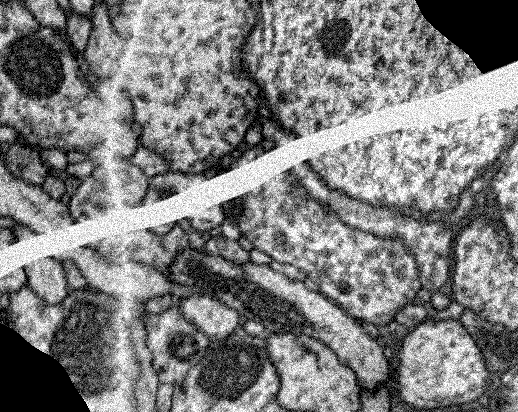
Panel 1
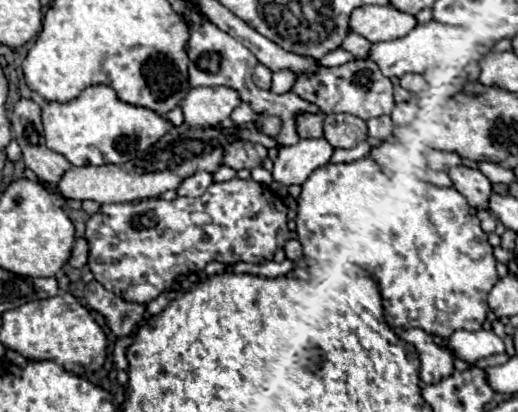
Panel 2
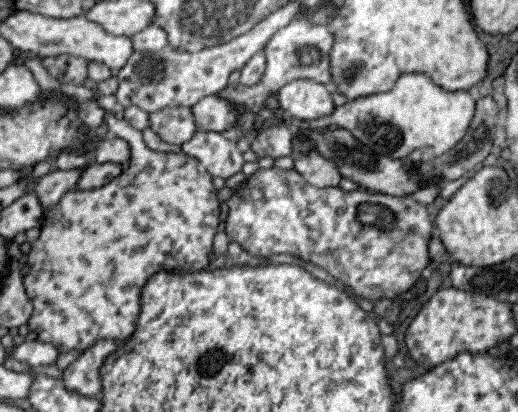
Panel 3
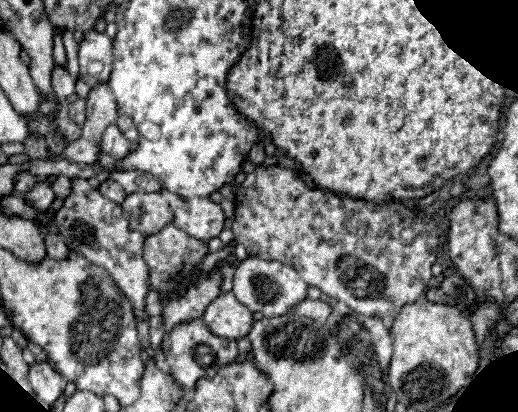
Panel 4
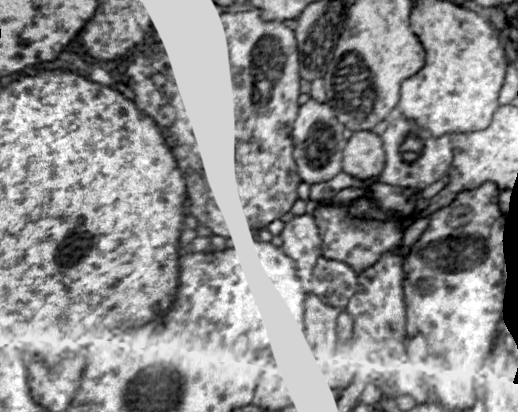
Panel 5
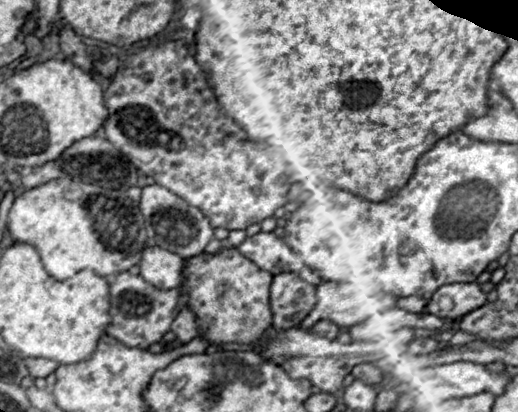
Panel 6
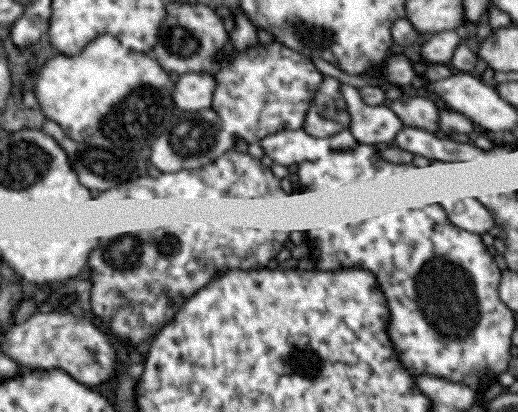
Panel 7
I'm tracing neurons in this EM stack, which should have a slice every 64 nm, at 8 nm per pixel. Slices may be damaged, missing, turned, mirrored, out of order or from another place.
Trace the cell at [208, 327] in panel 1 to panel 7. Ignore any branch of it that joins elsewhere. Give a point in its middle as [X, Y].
[194, 92]

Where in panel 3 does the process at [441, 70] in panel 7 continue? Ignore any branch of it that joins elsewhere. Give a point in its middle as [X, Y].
[109, 88]

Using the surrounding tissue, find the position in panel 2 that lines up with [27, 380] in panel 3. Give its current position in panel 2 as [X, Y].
[494, 372]

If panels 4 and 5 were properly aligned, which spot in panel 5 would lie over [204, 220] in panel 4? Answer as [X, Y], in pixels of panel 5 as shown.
[302, 236]

